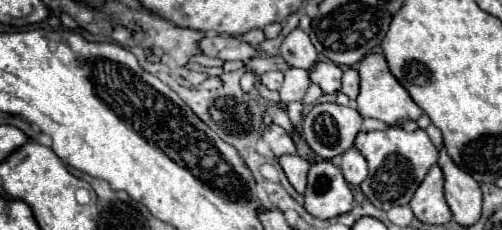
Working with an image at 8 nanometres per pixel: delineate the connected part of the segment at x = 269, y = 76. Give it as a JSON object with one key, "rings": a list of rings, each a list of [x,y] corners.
{"rings":[[[273,69],[273,71],[267,71],[261,75],[261,83],[271,89],[271,91],[277,91],[283,83],[283,71],[281,69]]]}

